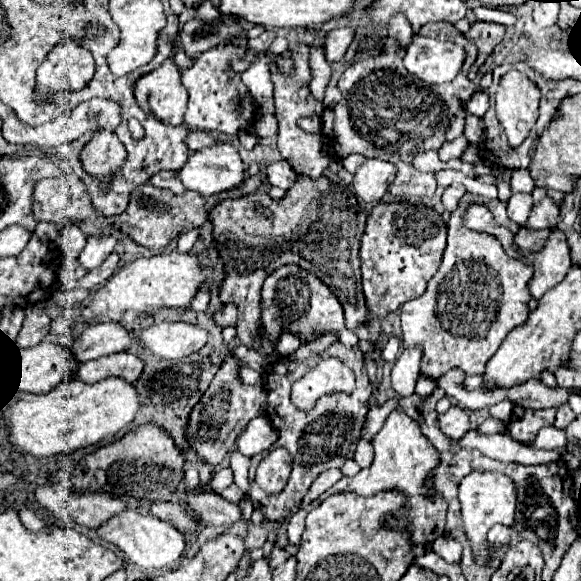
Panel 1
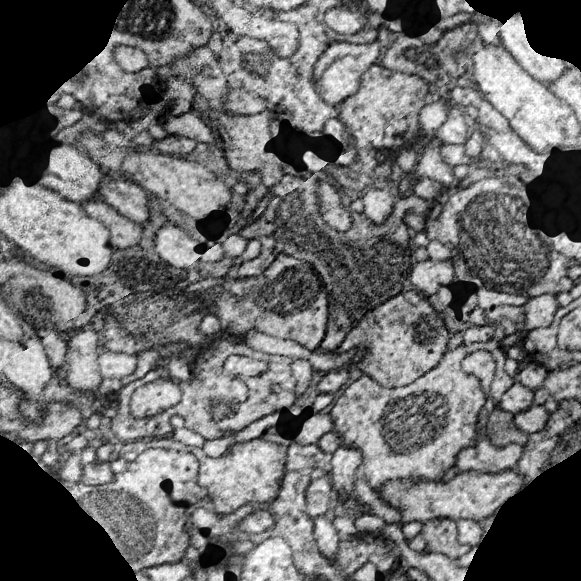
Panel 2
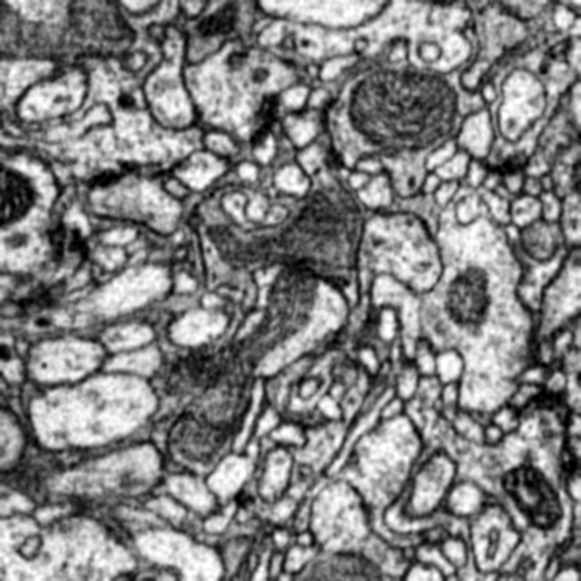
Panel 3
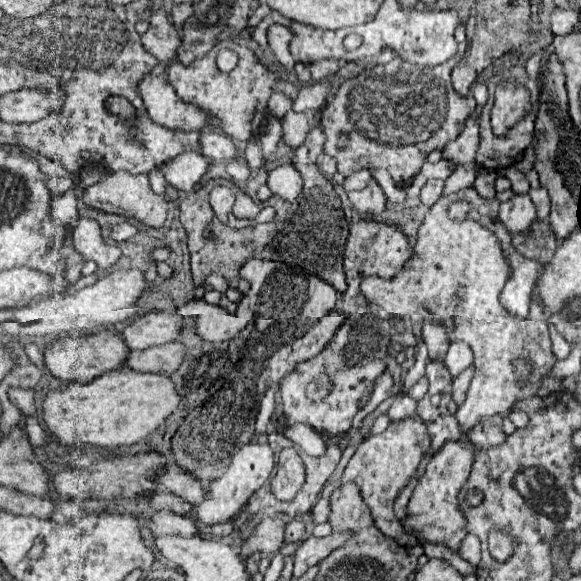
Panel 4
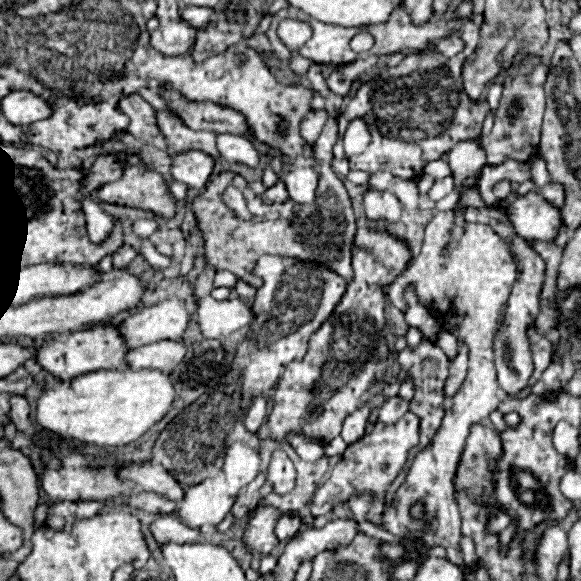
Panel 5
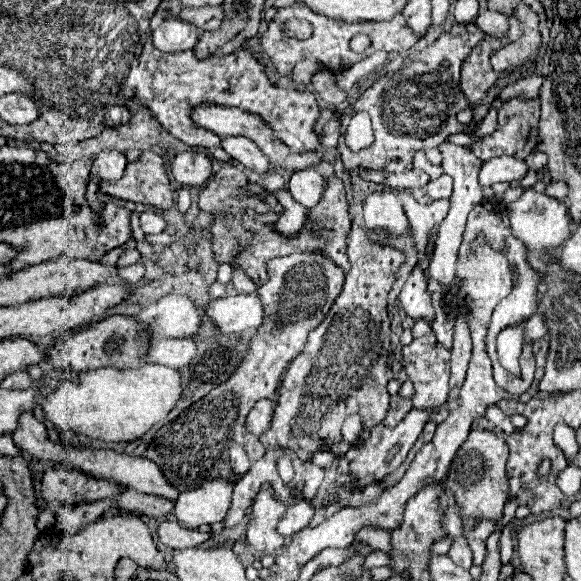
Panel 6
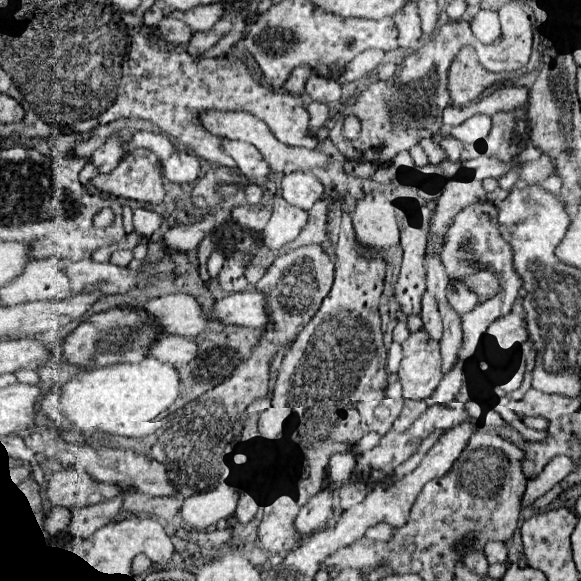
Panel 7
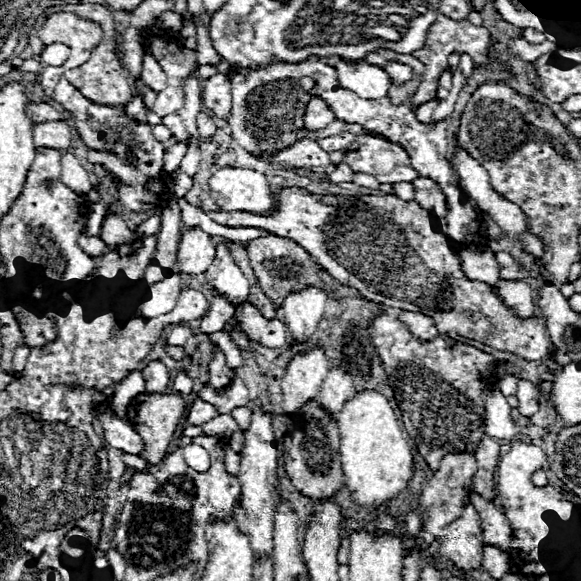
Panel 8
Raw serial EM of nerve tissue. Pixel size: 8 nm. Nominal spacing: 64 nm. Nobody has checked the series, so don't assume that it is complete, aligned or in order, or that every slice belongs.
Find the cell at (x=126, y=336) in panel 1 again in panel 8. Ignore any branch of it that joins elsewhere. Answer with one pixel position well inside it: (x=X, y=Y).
(x=302, y=378)

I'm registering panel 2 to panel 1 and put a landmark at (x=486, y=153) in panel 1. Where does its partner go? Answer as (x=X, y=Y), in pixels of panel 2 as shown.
(x=532, y=334)

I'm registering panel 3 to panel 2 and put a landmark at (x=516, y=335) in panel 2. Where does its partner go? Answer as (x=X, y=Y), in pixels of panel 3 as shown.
(x=476, y=165)

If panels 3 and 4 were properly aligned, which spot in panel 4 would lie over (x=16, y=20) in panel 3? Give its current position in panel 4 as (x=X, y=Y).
(x=5, y=20)

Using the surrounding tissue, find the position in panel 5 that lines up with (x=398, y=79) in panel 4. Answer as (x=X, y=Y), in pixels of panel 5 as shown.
(x=409, y=79)

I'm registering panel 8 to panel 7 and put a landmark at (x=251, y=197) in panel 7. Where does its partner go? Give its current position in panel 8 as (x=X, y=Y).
(x=194, y=308)

